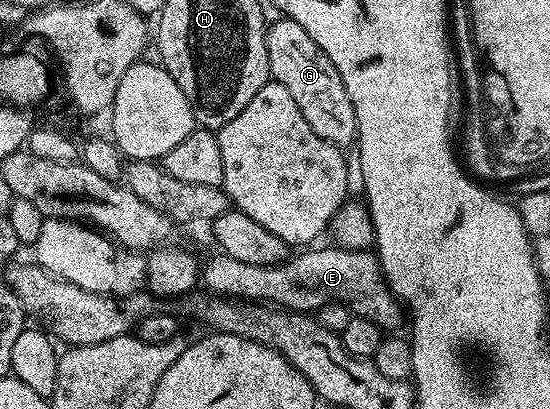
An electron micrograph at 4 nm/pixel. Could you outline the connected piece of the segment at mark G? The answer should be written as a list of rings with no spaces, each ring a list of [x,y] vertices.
[[[283,16],[267,25],[266,47],[273,81],[288,88],[292,100],[296,100],[296,108],[304,112],[308,128],[312,128],[316,136],[328,140],[328,144],[339,148],[353,147],[358,137],[358,125],[352,100],[348,100],[348,92],[344,88],[340,72],[336,72],[336,64],[328,60],[316,40],[312,40],[312,36],[308,36],[308,32],[304,32],[296,20]]]

